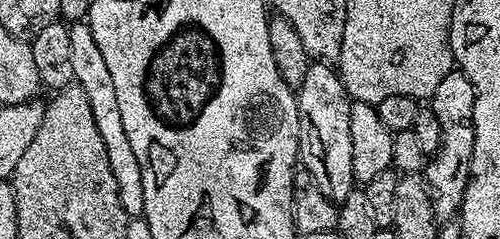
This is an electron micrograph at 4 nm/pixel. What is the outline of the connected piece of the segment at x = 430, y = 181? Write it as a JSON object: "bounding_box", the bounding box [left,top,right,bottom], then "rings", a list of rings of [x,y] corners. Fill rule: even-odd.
{"bounding_box":[425,71,475,222],"rings":[[[452,71],[441,79],[437,91],[429,99],[437,123],[441,123],[441,143],[439,150],[428,160],[425,170],[427,188],[431,194],[431,209],[435,212],[436,222],[452,220],[463,208],[465,187],[471,178],[471,160],[473,159],[473,103],[475,88],[465,74]]]}

